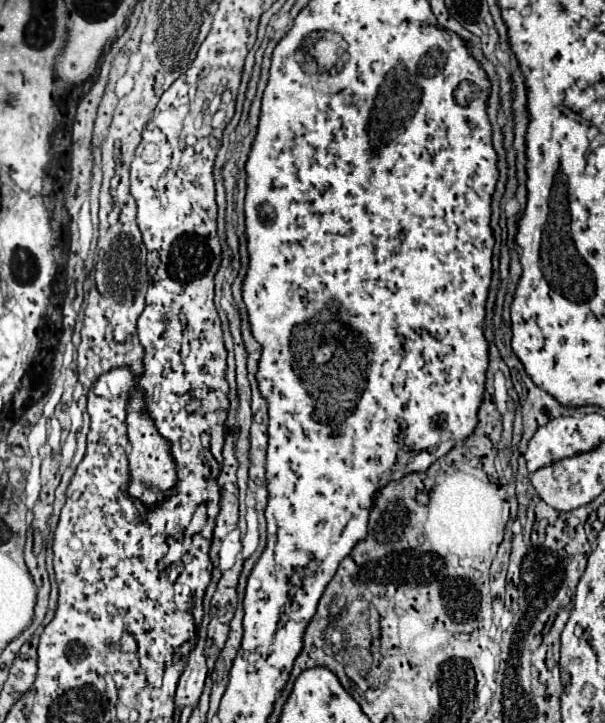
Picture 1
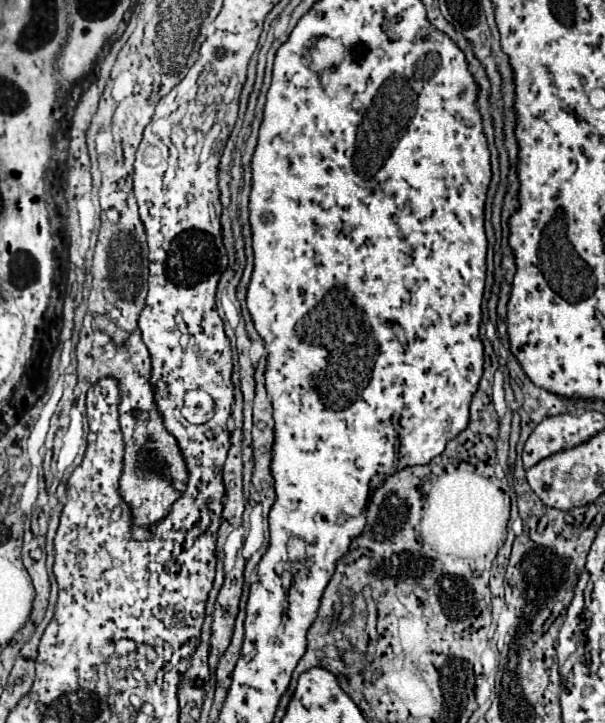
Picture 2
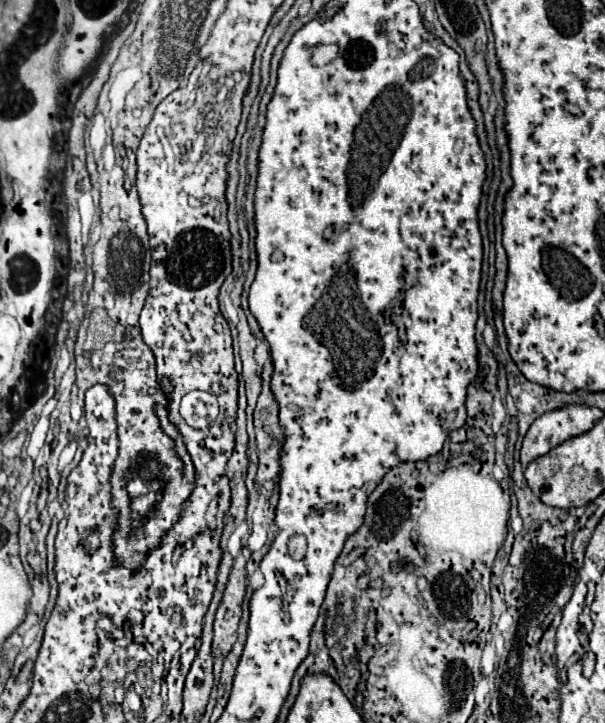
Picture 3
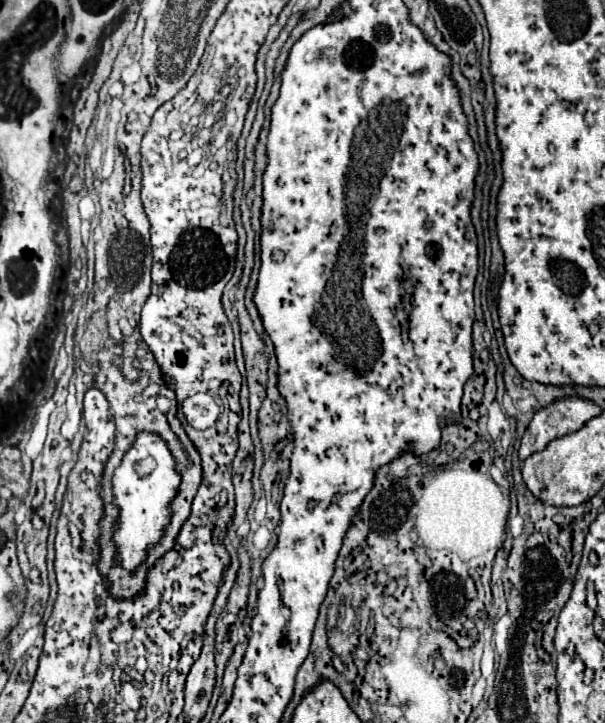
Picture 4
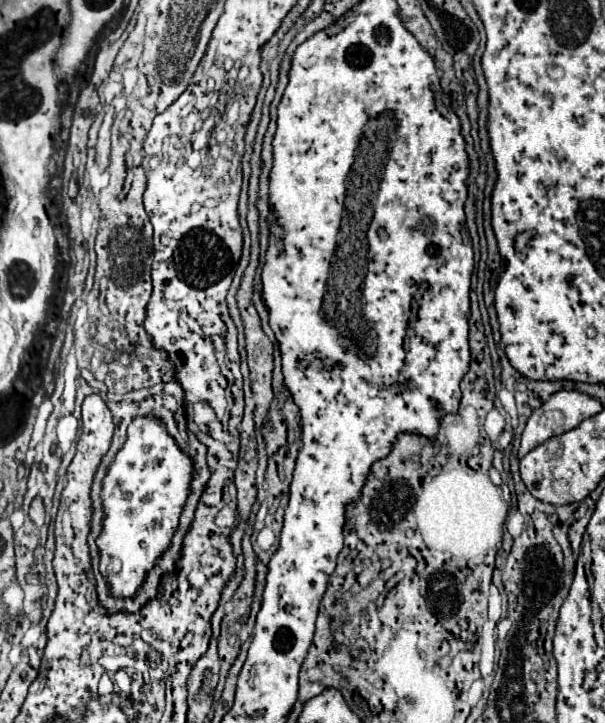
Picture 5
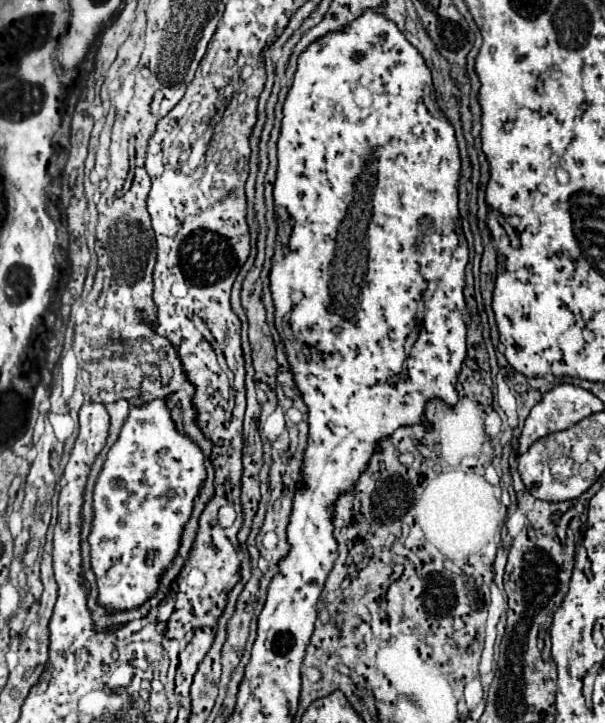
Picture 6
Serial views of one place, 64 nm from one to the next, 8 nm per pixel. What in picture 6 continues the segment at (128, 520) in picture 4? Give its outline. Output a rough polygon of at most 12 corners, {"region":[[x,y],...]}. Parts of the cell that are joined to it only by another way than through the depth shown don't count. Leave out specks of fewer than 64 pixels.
{"region":[[166,400],[132,406],[94,486],[100,604],[156,592],[206,470]]}

